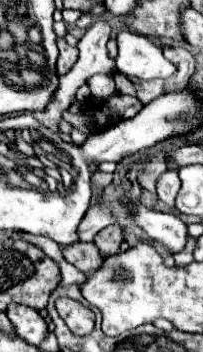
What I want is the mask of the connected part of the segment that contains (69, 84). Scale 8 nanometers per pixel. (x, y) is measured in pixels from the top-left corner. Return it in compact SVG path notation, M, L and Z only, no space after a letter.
M103 19L95 21L95 23L87 29L87 33L81 37L81 41L79 41L79 45L77 45L77 47L79 47L79 59L75 61L75 65L73 65L65 75L59 77L59 87L55 89L55 93L53 93L53 97L51 97L47 109L43 109L43 111L33 111L33 113L31 113L41 125L45 125L45 127L51 129L53 133L59 133L59 135L61 135L61 131L59 131L59 121L63 119L63 113L71 107L71 101L75 99L77 89L79 89L81 85L85 85L85 81L87 81L91 75L95 75L95 73L113 73L113 71L115 71L115 61L109 57L109 51L107 51L107 47L105 47L107 41L109 41L109 37L111 37L111 27L109 27L109 23L103 21Z

